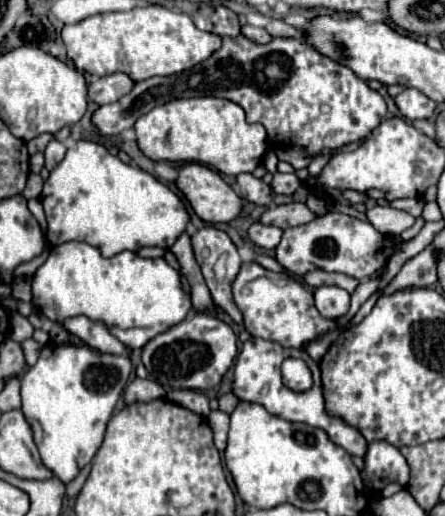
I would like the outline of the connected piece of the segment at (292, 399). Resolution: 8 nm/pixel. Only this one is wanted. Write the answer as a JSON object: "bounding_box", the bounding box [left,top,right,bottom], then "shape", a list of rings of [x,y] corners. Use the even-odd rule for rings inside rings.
{"bounding_box":[232,337,366,457],"shape":[[[250,337],[248,341],[242,343],[242,349],[236,357],[234,363],[234,379],[232,379],[232,393],[240,399],[240,401],[248,401],[248,403],[258,403],[264,405],[268,413],[278,415],[286,421],[300,421],[300,423],[308,423],[312,427],[320,427],[324,429],[332,441],[336,441],[340,447],[344,447],[350,455],[358,455],[364,457],[364,449],[366,449],[366,439],[362,437],[362,433],[354,427],[350,427],[348,423],[344,423],[340,417],[332,417],[326,413],[324,407],[324,397],[322,397],[322,381],[320,381],[320,367],[318,363],[302,349],[284,349],[272,341],[264,341],[264,339],[256,339]],[[288,357],[298,357],[304,359],[314,375],[314,385],[310,391],[306,393],[296,393],[290,391],[288,387],[284,387],[282,383],[282,375],[280,375],[280,365],[284,359]]]}

